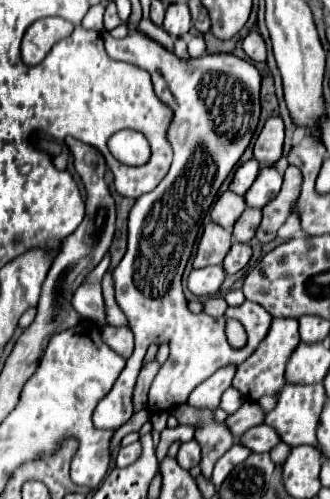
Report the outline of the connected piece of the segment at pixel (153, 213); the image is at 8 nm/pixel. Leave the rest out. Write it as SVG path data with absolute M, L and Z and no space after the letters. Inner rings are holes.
M108 32L102 33L104 46L109 57L125 63L133 63L141 69L145 69L151 79L157 97L171 107L173 119L171 127L167 129L167 141L173 147L173 163L167 173L167 177L151 191L137 199L129 213L129 243L127 253L121 259L121 263L111 271L113 283L115 283L115 301L121 307L121 311L131 321L131 329L135 333L135 347L149 347L151 343L169 345L169 359L155 375L151 389L149 389L149 411L169 411L181 403L185 403L187 395L195 389L195 385L203 383L205 377L211 377L217 369L225 365L237 367L247 357L253 355L253 351L259 347L259 343L267 337L267 331L271 327L271 315L257 303L245 301L239 307L227 307L227 313L223 317L211 317L209 315L193 315L187 307L187 299L183 295L181 277L185 271L185 265L191 257L191 251L195 247L195 241L199 237L199 229L203 225L203 219L215 201L215 195L231 169L237 165L239 157L247 149L261 113L261 75L257 67L251 61L243 61L235 55L203 55L197 59L181 59L169 49L161 47L157 41L149 39L145 33L134 32L123 39L115 39ZM227 319L237 319L245 331L247 331L247 345L241 349L233 349L227 341L225 325Z

